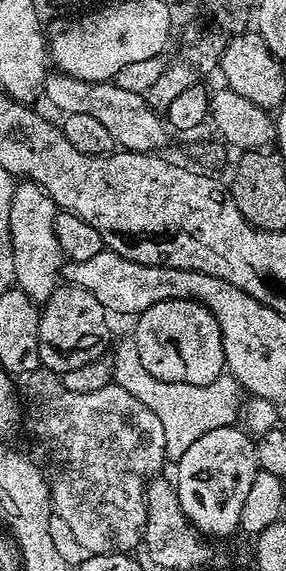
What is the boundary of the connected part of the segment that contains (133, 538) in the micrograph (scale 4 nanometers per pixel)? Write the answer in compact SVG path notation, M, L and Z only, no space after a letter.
M43 367L26 373L22 381L24 381L22 385L22 397L24 399L24 411L26 413L26 427L42 441L48 453L49 463L48 465L46 464L46 476L52 495L53 512L62 517L62 519L69 524L69 528L73 530L75 538L77 538L78 542L86 547L91 554L131 552L132 548L136 545L138 547L143 540L146 511L148 510L145 506L144 495L147 482L161 470L159 468L162 463L165 464L167 460L165 455L165 436L158 415L154 414L154 411L150 411L144 403L139 402L130 391L118 387L115 383L102 387L99 391L92 391L89 394L79 394L76 391L70 391L59 374L53 372L52 369L45 369Z

